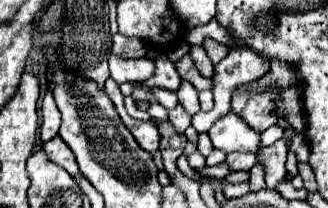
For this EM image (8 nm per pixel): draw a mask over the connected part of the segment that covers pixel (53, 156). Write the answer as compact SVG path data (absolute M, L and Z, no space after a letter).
M55 135L51 141L43 143L43 151L47 153L47 157L51 161L55 161L59 167L63 167L65 171L69 171L71 175L79 173L79 167L77 167L73 151L65 145L65 141L59 135Z

